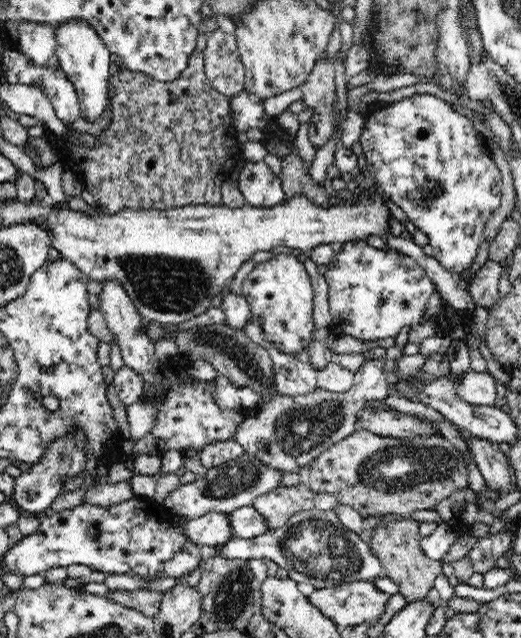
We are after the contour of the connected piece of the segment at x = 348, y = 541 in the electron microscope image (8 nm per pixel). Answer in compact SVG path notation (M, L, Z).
M315 508L299 511L287 526L267 531L253 539L230 539L218 547L218 556L227 559L271 559L283 569L295 569L309 579L293 579L297 583L311 583L317 589L333 588L352 582L373 582L383 576L383 566L371 551L369 542L346 528L333 510L317 511Z

